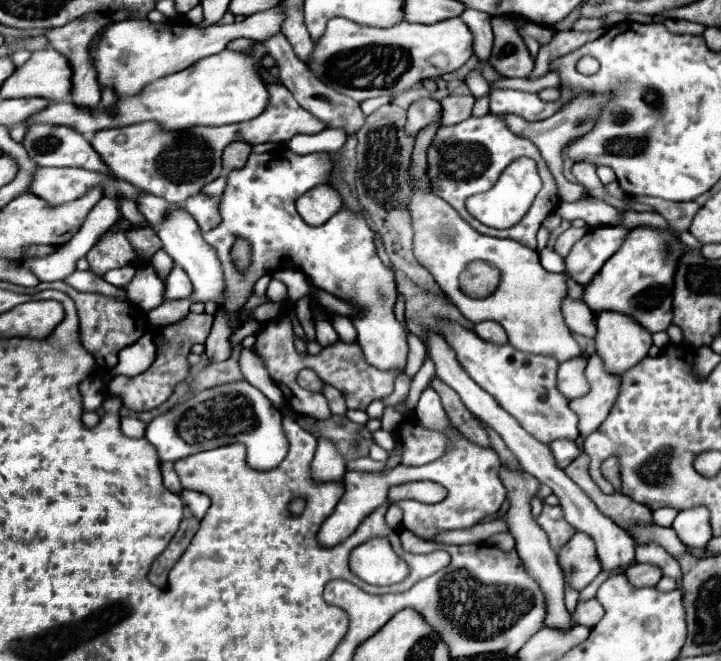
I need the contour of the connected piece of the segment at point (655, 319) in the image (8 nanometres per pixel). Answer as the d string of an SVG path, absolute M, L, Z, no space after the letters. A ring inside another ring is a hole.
M654 227L630 229L626 241L614 257L610 257L602 271L584 287L582 301L594 313L614 311L632 317L650 333L666 331L672 323L672 285L678 257L686 249L670 231Z

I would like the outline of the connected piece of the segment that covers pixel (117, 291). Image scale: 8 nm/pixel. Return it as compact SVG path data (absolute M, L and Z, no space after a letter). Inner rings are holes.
M74 271L74 275L68 275L64 279L64 283L68 283L70 287L74 287L76 291L82 291L82 293L100 293L100 295L108 295L108 297L126 301L126 293L120 287L106 283L102 277L90 273L90 271Z

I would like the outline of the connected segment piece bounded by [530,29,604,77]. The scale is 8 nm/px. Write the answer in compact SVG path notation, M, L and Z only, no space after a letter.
M596 29L596 31L582 31L582 33L576 33L576 31L560 31L560 33L554 33L552 41L542 45L540 47L540 53L538 53L538 63L532 71L530 77L540 77L544 73L548 73L548 63L560 55L566 55L578 47L582 47L584 43L588 41L594 41L598 39L600 35L604 33L604 29Z

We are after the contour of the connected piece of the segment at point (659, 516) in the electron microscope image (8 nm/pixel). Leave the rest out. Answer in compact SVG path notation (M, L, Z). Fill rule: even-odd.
M666 507L666 509L658 509L658 511L652 511L652 521L654 521L654 523L658 523L660 527L670 527L676 515L678 515L678 511L674 511L674 509Z

